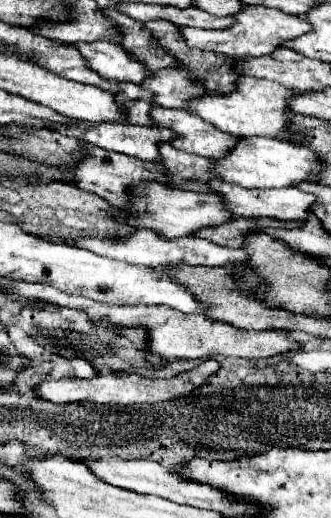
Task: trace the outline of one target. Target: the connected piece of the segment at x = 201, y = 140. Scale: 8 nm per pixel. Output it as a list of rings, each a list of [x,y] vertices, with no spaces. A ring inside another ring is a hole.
[[[156,106],[156,110],[152,110],[152,118],[156,118],[158,126],[170,128],[180,134],[180,138],[172,142],[172,146],[198,156],[224,158],[240,140],[240,136],[218,130],[190,110],[168,110]]]

